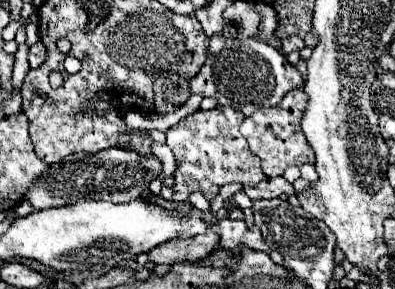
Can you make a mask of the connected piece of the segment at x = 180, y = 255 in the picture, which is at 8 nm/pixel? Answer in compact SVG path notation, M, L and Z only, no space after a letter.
M210 228L206 234L208 234L206 246L194 246L192 238L172 240L172 242L166 242L166 244L152 248L148 252L148 260L154 264L174 264L174 262L184 262L184 260L198 262L198 260L206 258L216 248L216 242L218 242L218 236Z

